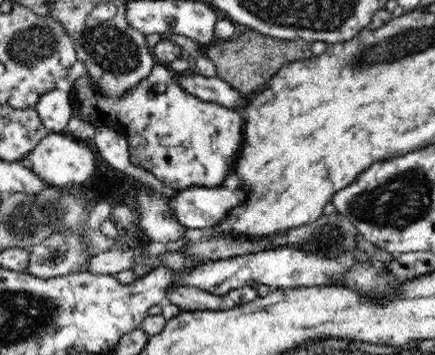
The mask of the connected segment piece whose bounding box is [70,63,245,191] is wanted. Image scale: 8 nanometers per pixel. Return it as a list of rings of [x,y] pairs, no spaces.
[[[156,64],[150,74],[119,97],[110,97],[97,88],[86,74],[79,77],[70,90],[72,114],[79,114],[94,126],[106,124],[119,130],[127,140],[130,162],[139,169],[146,169],[156,176],[164,186],[176,191],[188,190],[192,186],[213,189],[226,186],[233,179],[233,164],[243,142],[243,116],[215,102],[200,100],[188,94],[174,79],[175,72],[165,64]]]

